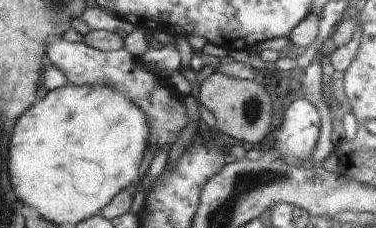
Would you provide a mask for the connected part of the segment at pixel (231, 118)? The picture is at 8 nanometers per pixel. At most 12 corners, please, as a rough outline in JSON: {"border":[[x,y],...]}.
{"border":[[213,73],[199,102],[221,133],[259,143],[271,123],[261,82]]}

